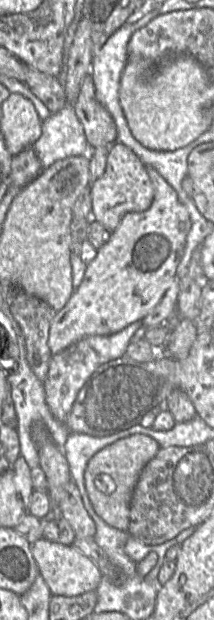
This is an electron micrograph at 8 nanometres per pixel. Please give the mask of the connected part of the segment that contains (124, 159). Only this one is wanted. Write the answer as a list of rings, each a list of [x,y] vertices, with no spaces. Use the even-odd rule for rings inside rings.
[[[115,141],[107,155],[103,175],[90,184],[92,219],[113,232],[126,213],[147,210],[154,198],[154,189],[146,166],[128,146]]]

